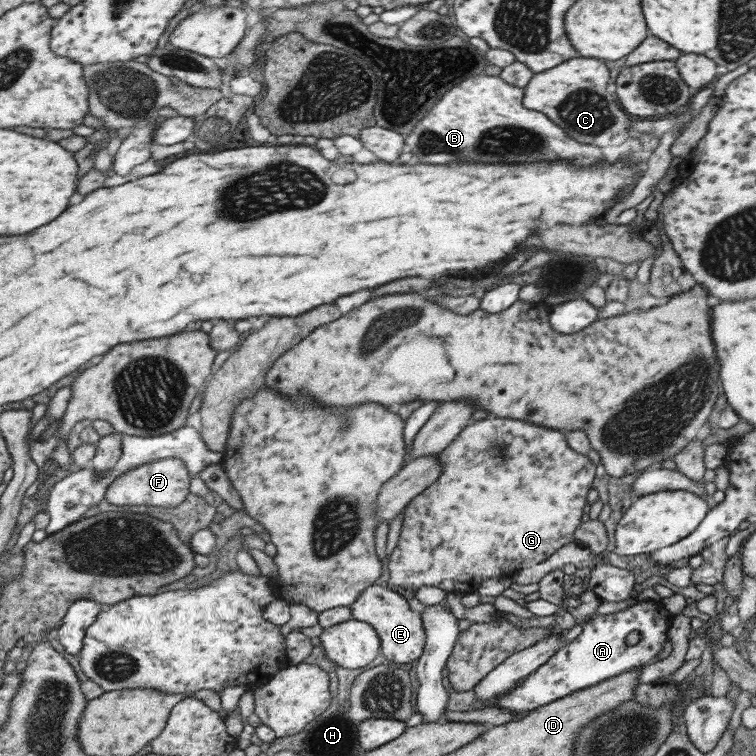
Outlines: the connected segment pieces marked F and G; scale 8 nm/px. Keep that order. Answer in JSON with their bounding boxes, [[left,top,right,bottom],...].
[[103,458,188,508],[384,416,595,594]]

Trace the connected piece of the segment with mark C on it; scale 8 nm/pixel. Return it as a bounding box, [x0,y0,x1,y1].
[522,57,630,146]

